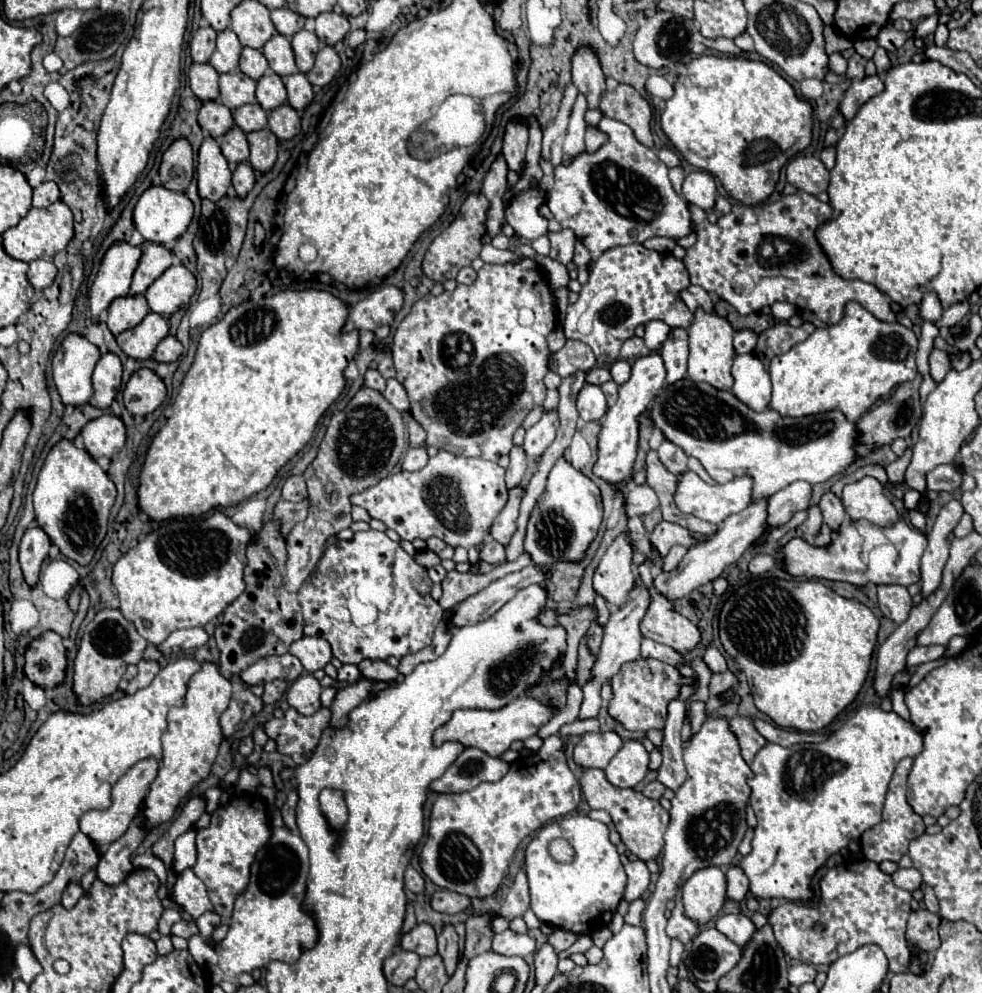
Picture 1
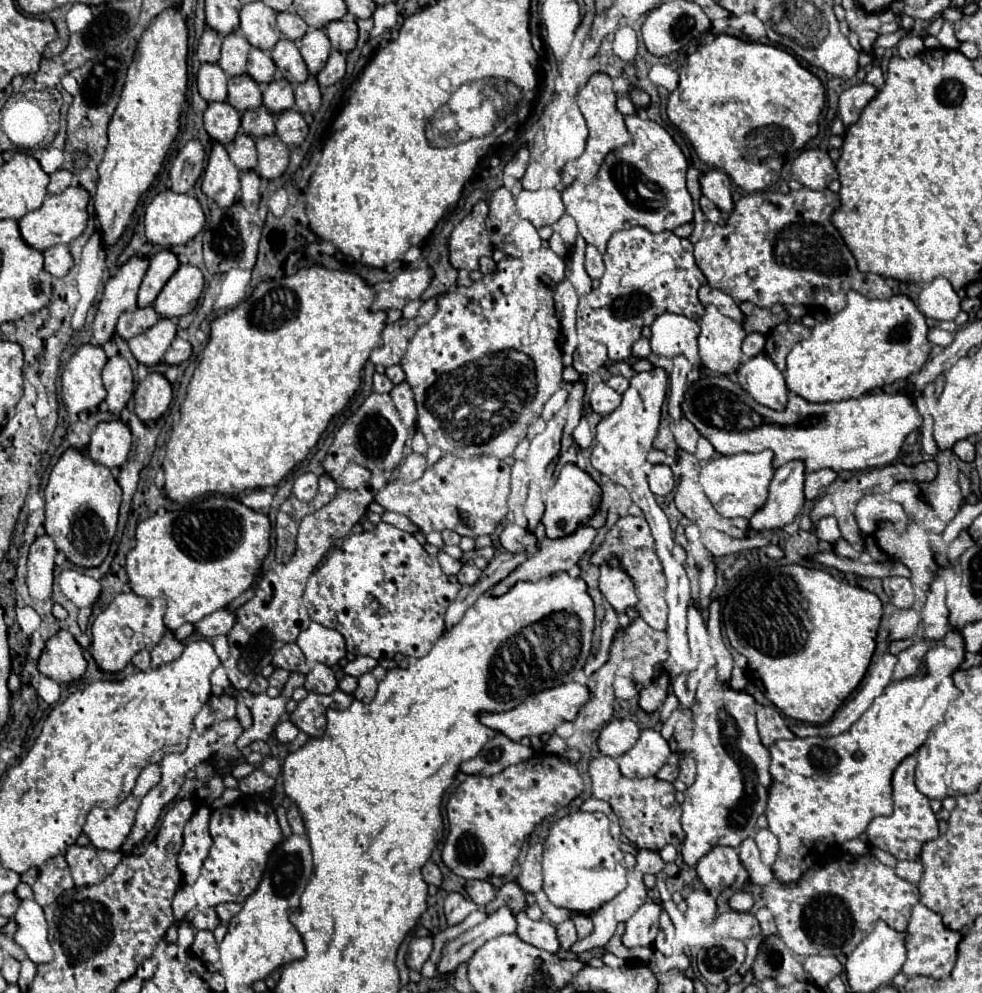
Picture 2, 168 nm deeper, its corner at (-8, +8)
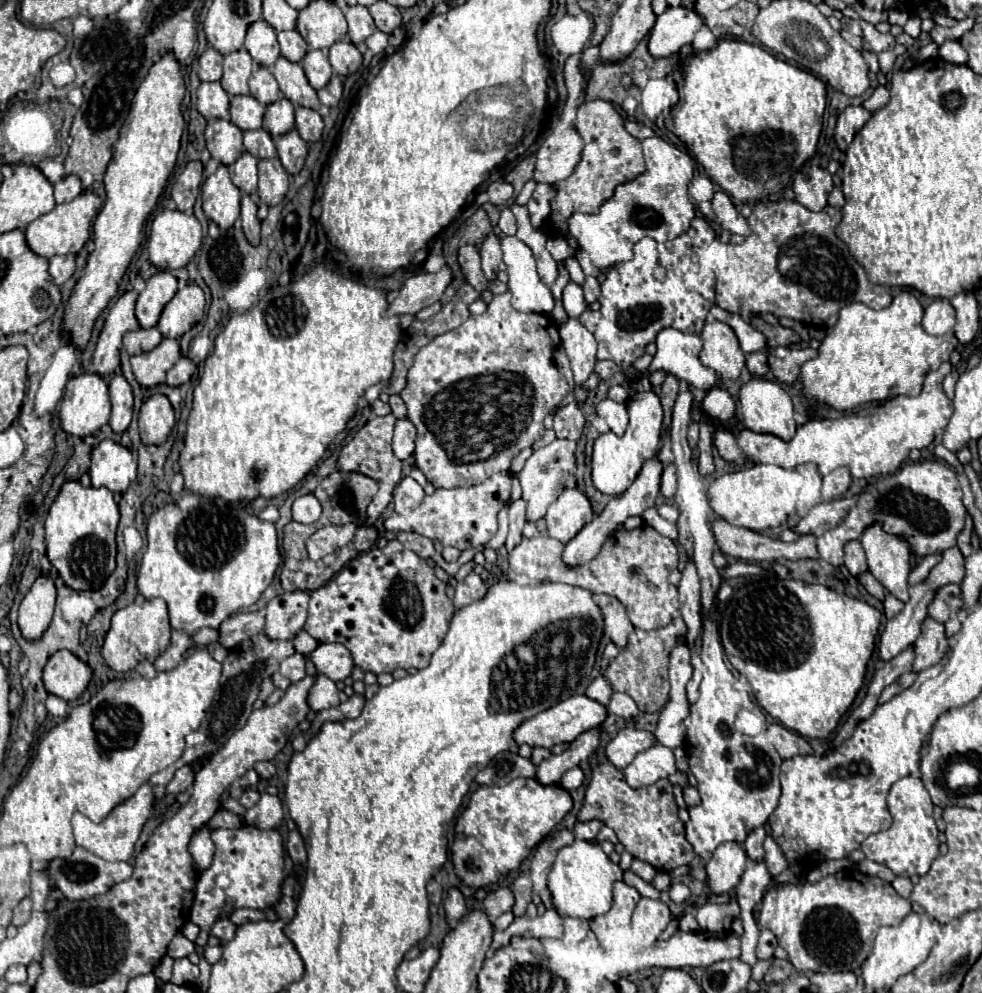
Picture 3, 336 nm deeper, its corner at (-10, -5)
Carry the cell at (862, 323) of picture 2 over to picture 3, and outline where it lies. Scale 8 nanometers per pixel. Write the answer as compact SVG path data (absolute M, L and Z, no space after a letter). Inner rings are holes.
M906 290L896 294L892 304L882 310L872 310L866 304L850 304L842 308L838 324L820 342L818 358L808 360L800 368L806 398L816 398L820 402L830 404L836 410L852 410L860 404L868 404L874 400L886 400L898 394L918 396L922 392L926 374L932 370L938 370L938 366L946 358L950 358L952 350L958 346L954 332L948 332L944 336L930 336L928 332L924 332L922 316L924 316L924 306L914 294Z

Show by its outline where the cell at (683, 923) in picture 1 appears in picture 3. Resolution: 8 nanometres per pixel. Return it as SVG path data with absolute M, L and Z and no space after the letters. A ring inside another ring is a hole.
M732 898L728 904L706 902L696 910L696 920L704 932L726 932L736 918L740 918L740 906L736 898Z

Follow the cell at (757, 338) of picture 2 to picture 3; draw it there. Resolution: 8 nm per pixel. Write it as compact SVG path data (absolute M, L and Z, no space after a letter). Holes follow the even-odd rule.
M754 352L746 358L746 368L750 370L752 376L764 376L768 372L768 362L766 362L766 352Z

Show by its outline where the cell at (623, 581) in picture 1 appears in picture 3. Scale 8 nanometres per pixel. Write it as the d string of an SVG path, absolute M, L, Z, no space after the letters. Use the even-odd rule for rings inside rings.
M612 602L608 608L602 610L604 616L604 634L618 646L618 648L626 648L628 644L628 634L634 630L632 622L628 620L628 614L624 610L624 606L620 602Z

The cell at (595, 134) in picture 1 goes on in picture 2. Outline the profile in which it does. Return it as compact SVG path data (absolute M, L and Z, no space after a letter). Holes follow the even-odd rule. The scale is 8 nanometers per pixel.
M596 71L594 75L590 75L590 79L586 81L586 85L580 89L578 93L578 107L580 107L580 113L584 115L586 119L586 125L588 125L588 139L586 139L586 147L582 151L582 155L574 161L574 165L578 167L580 175L578 179L580 181L592 181L598 165L602 163L604 155L618 147L618 145L624 145L630 141L630 135L624 127L624 121L622 121L622 115L616 111L616 93L613 91L613 81L610 75L602 73L602 71Z

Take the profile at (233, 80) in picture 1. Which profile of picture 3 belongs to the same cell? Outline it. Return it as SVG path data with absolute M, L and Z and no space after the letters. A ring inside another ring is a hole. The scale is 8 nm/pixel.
M232 96L230 98L230 120L240 130L256 130L262 126L264 106L252 96Z

